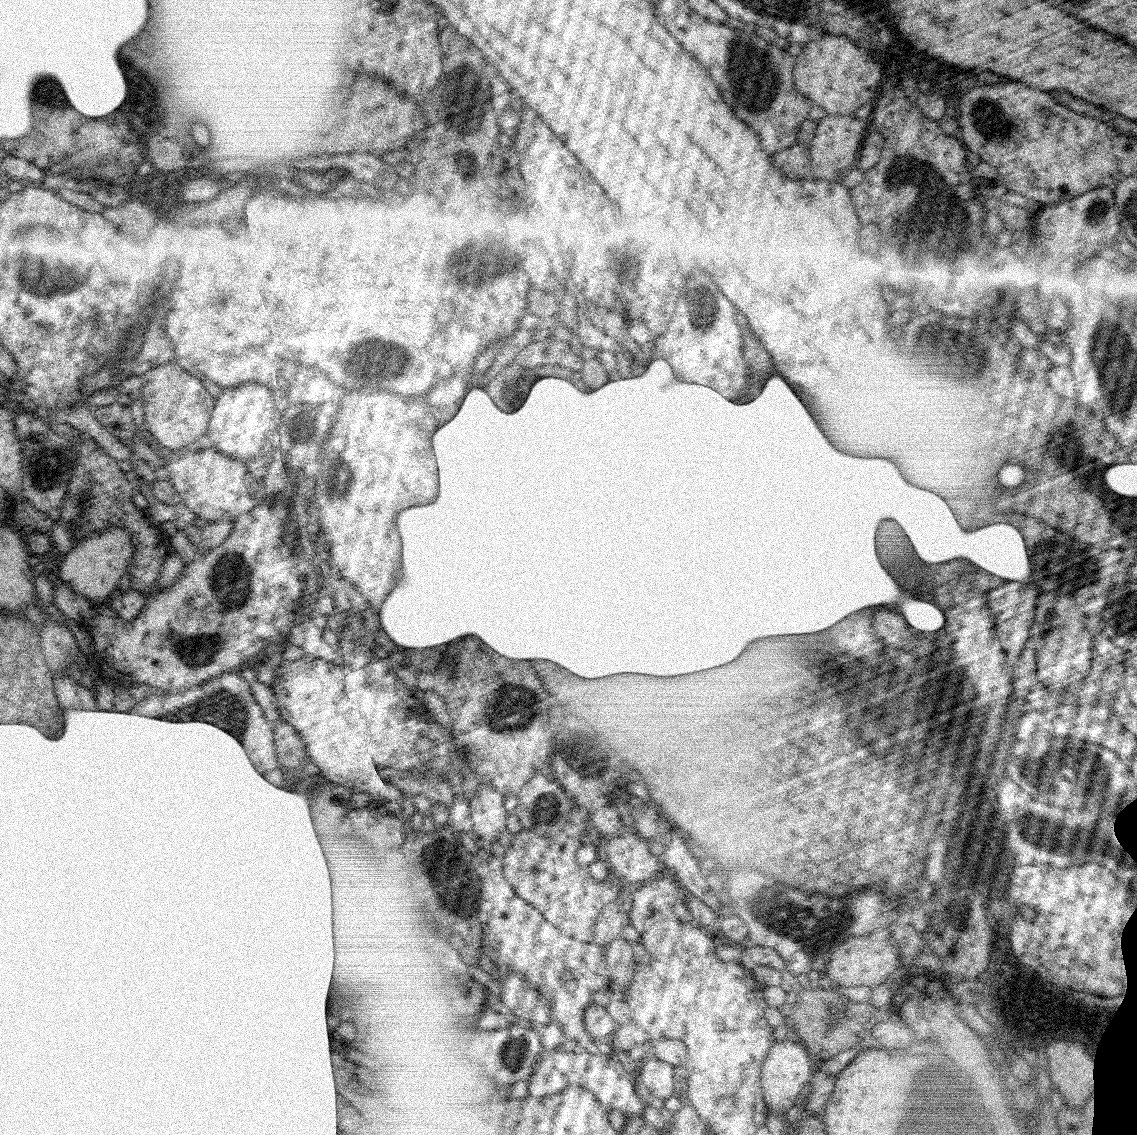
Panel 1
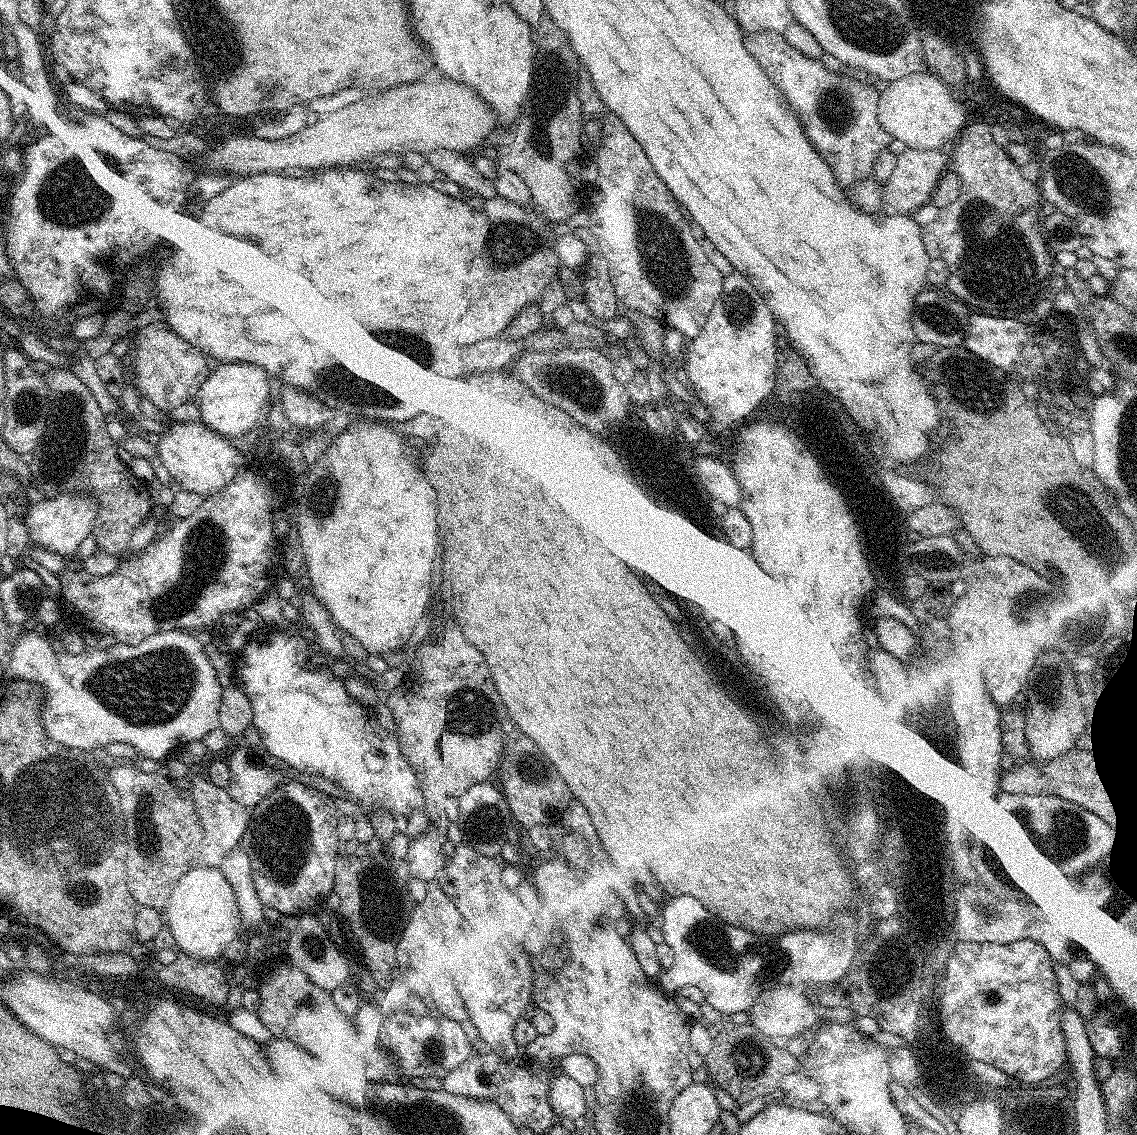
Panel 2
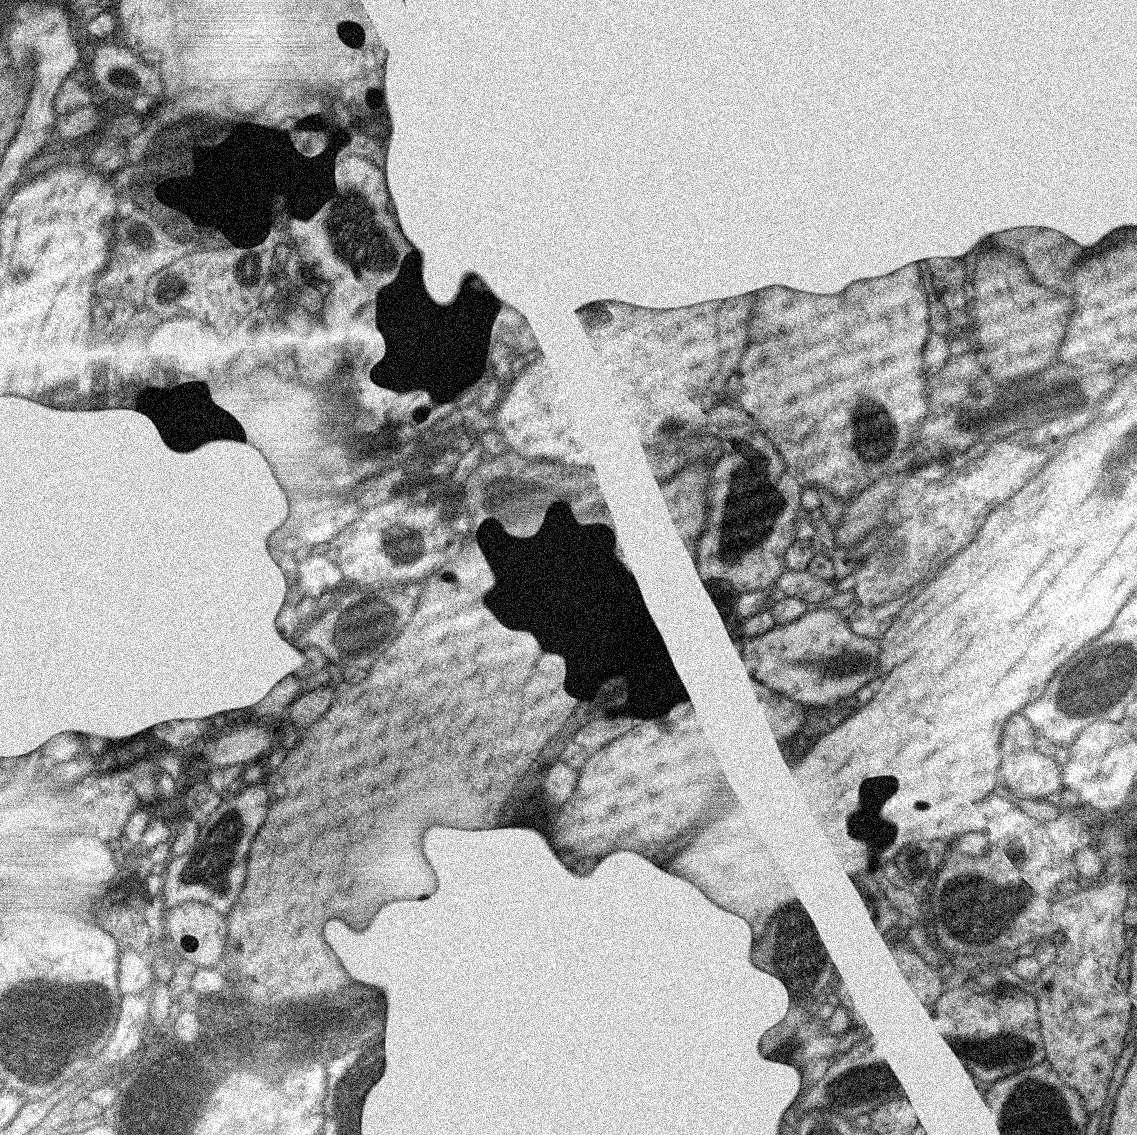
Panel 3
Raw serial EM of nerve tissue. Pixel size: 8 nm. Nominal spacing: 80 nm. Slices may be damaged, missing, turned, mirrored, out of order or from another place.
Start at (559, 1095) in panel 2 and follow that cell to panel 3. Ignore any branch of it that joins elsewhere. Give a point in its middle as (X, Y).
(61, 743)

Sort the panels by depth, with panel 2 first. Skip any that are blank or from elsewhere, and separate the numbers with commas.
2, 1, 3

